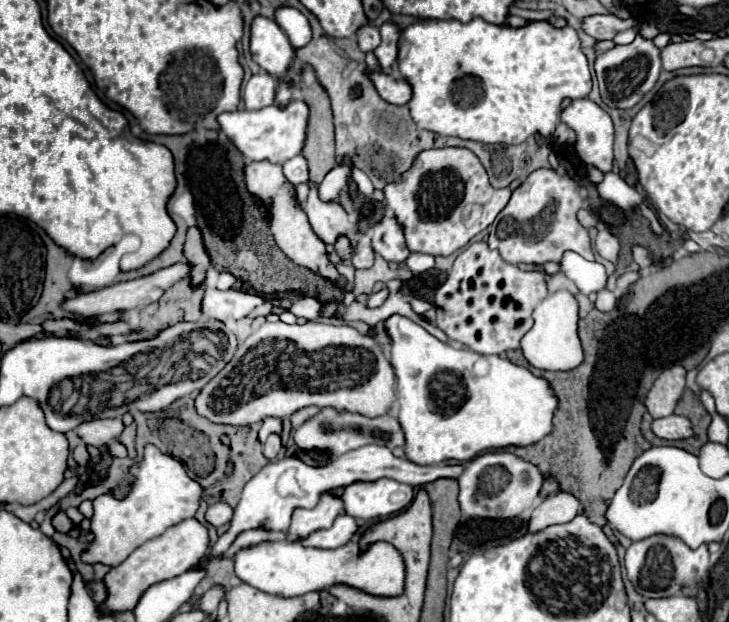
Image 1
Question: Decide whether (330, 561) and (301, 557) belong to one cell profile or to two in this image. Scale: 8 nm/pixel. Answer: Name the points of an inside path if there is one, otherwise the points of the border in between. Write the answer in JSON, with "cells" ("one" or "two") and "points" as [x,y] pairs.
{"cells":"one","points":[[310,566]]}

